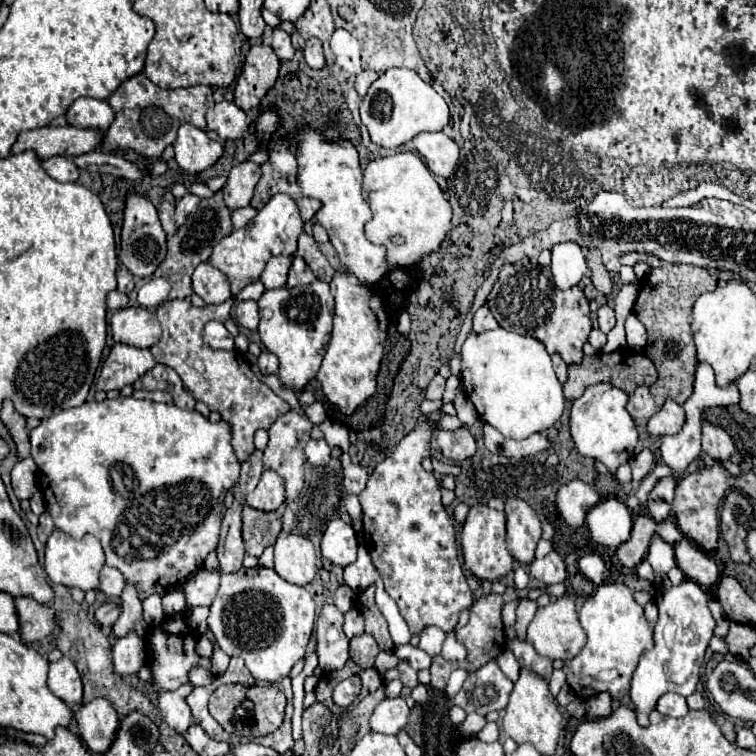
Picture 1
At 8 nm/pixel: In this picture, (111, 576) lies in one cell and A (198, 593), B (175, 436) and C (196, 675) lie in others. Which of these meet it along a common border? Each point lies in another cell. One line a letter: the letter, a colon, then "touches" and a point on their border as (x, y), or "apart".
A: apart
B: touches (119, 571)
C: apart

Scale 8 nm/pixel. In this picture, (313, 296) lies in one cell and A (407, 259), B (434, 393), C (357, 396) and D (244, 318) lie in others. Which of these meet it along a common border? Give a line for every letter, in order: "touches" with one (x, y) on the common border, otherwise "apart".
A: apart
B: apart
C: touches (331, 328)
D: touches (258, 315)

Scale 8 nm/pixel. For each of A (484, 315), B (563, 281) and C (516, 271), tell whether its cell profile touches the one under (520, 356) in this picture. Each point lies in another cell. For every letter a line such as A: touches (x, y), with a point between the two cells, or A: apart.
A: touches (485, 331)
B: apart
C: touches (527, 335)

